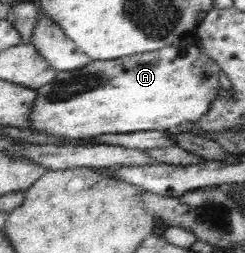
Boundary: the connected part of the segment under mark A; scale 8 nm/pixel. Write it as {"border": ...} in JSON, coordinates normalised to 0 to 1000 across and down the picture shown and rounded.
{"border":[[[796,138],[755,142],[731,174],[714,174],[714,182],[673,182],[673,190],[624,198],[624,206],[539,213],[518,225],[437,241],[376,241],[339,261],[339,269],[314,277],[237,285],[208,324],[147,352],[147,383],[127,451],[118,455],[127,502],[159,526],[253,538],[253,545],[367,545],[400,538],[404,530],[510,530],[584,518],[714,518],[747,482],[812,482],[812,474],[829,466],[829,451],[845,443],[873,387],[894,372],[886,344],[898,340],[898,285],[898,261],[829,206]]]}

